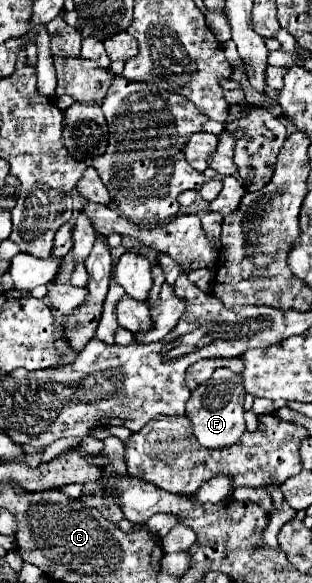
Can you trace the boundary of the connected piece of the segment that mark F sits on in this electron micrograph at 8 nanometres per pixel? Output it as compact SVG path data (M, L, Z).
M217 368L205 384L201 384L197 390L191 392L191 398L187 400L187 418L193 424L193 434L205 448L227 448L233 446L245 432L245 420L243 420L243 398L245 390L241 384L241 376L231 372L229 368Z

